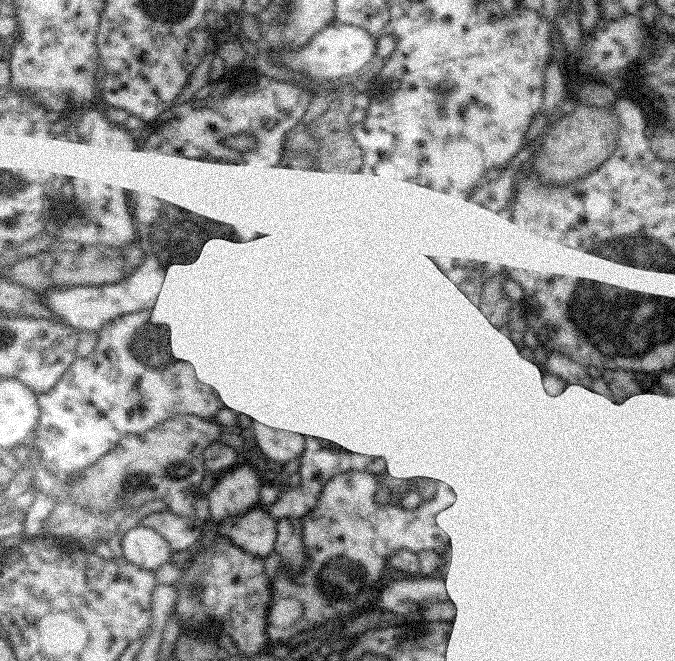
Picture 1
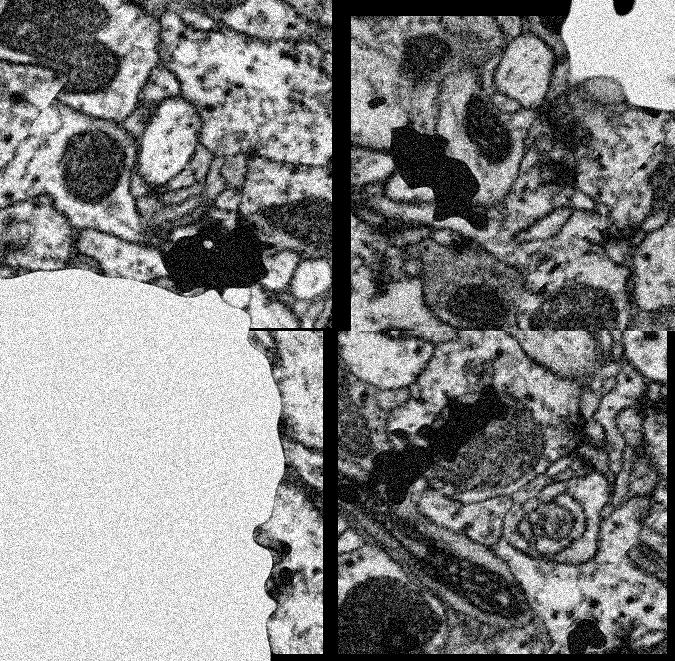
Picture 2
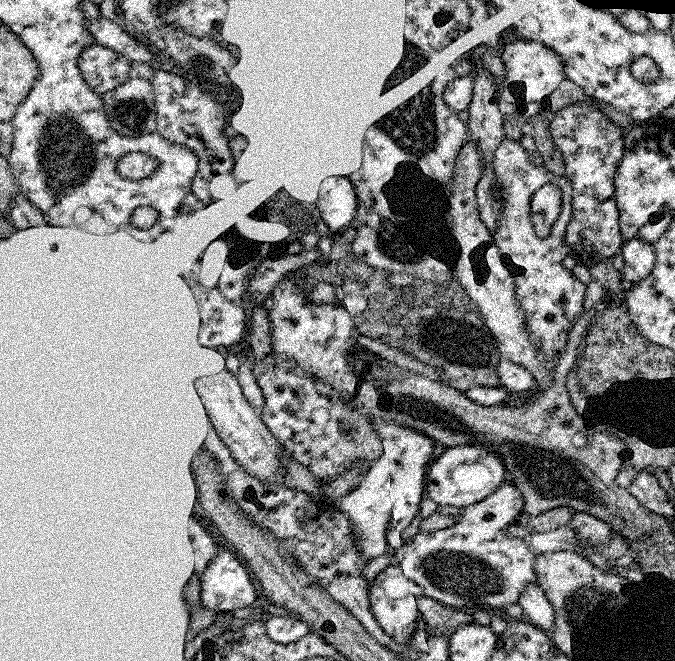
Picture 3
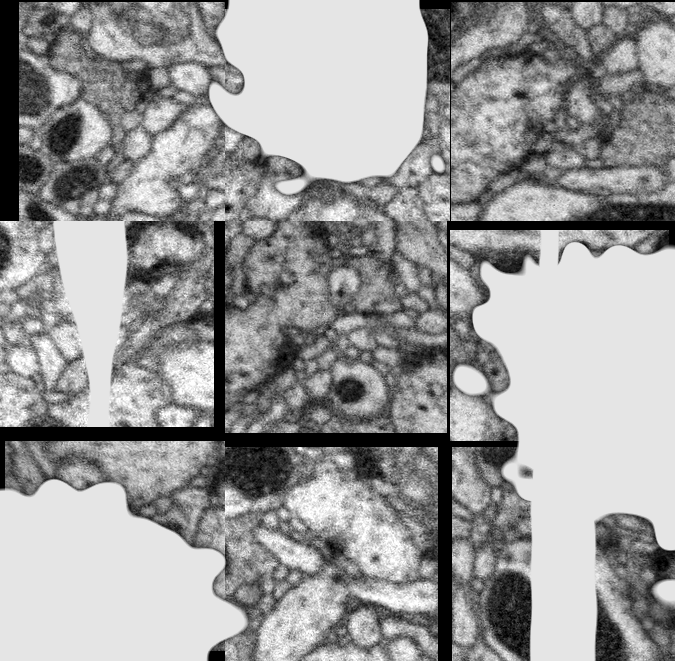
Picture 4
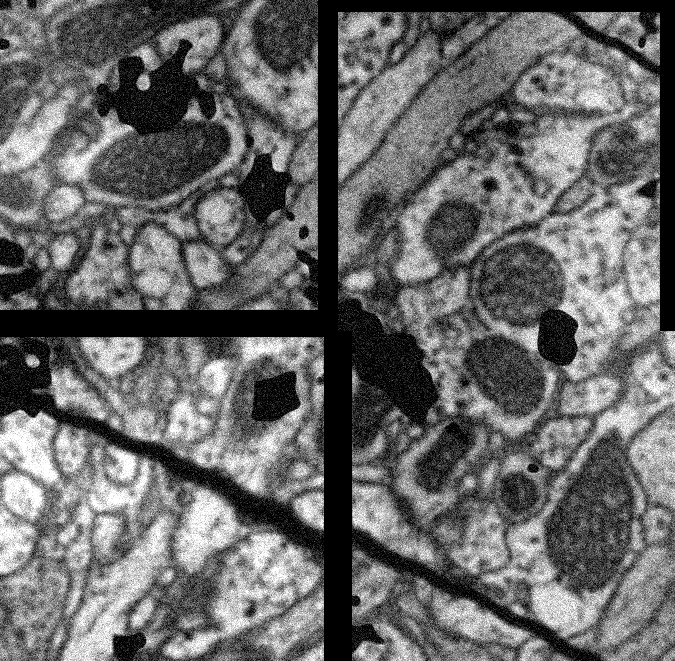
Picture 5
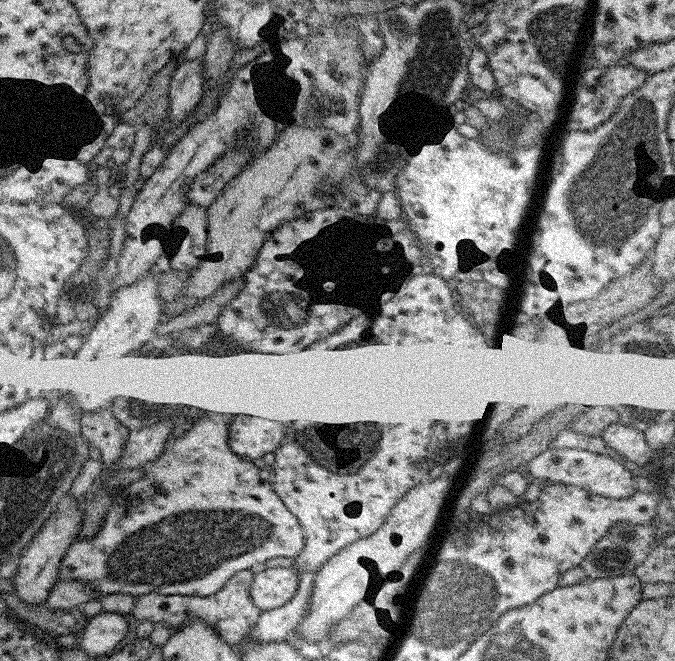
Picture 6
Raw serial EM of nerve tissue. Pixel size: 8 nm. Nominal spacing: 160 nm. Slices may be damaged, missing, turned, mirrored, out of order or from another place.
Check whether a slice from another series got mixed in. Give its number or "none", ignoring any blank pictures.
4

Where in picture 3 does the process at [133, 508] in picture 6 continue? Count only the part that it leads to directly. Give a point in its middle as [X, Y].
[472, 566]

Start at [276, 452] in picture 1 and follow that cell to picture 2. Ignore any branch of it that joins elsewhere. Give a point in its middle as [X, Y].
[174, 135]

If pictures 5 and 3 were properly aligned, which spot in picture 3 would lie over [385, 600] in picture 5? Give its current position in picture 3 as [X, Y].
[298, 305]

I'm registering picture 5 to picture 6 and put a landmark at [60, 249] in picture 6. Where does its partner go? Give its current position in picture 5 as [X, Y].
[5, 616]

